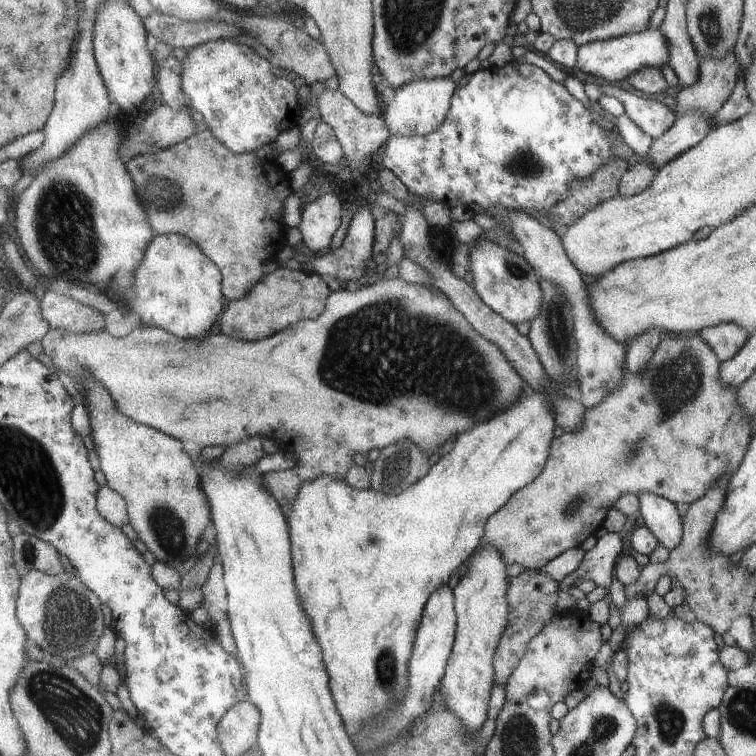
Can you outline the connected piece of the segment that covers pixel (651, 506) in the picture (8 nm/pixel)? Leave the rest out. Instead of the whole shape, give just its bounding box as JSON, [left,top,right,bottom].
[635,492,682,551]

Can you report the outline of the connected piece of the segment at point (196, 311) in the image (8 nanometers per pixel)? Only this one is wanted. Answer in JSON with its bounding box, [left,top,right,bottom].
[129,233,223,340]

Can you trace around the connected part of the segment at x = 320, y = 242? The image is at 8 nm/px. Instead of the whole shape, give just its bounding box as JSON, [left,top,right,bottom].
[298,193,343,253]

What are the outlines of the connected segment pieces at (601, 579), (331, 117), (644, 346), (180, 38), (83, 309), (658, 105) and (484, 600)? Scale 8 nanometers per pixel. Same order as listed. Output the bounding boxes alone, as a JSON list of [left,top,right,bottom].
[[559,531,621,591],[317,89,391,173],[624,330,660,374],[143,10,244,52],[41,289,105,334],[599,82,677,140],[439,544,510,734]]

